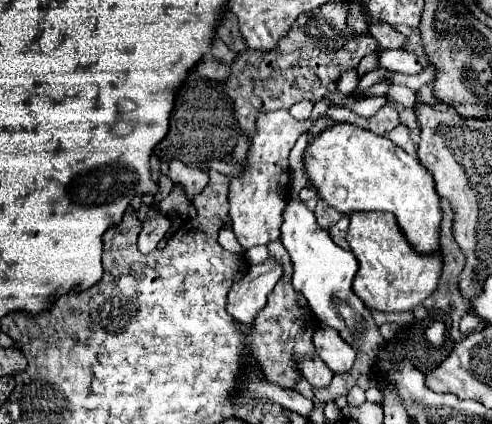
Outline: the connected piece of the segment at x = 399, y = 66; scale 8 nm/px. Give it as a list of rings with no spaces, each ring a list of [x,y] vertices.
[[[383,51],[379,57],[379,65],[385,69],[407,73],[407,75],[417,75],[423,71],[421,63],[417,61],[415,53],[411,51]]]

